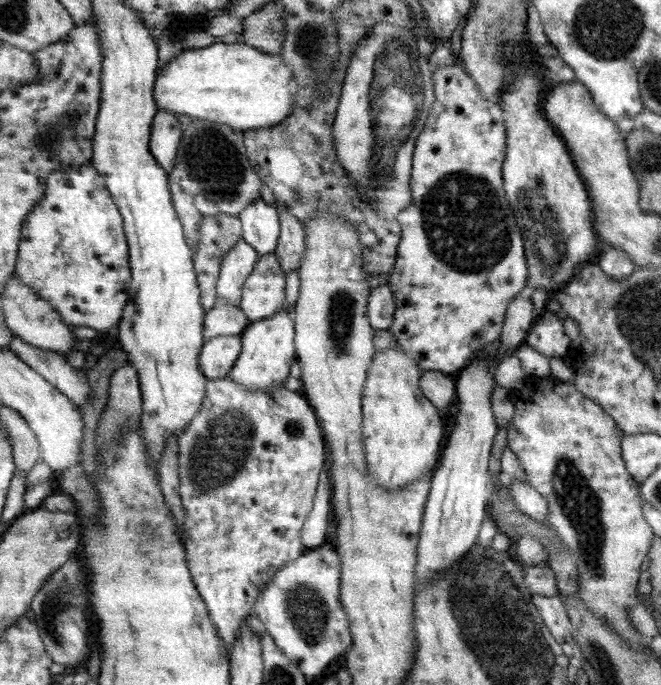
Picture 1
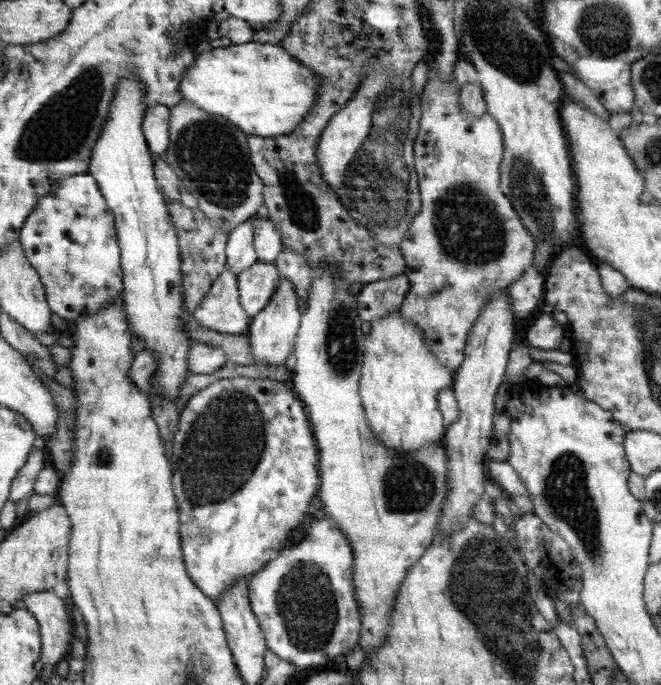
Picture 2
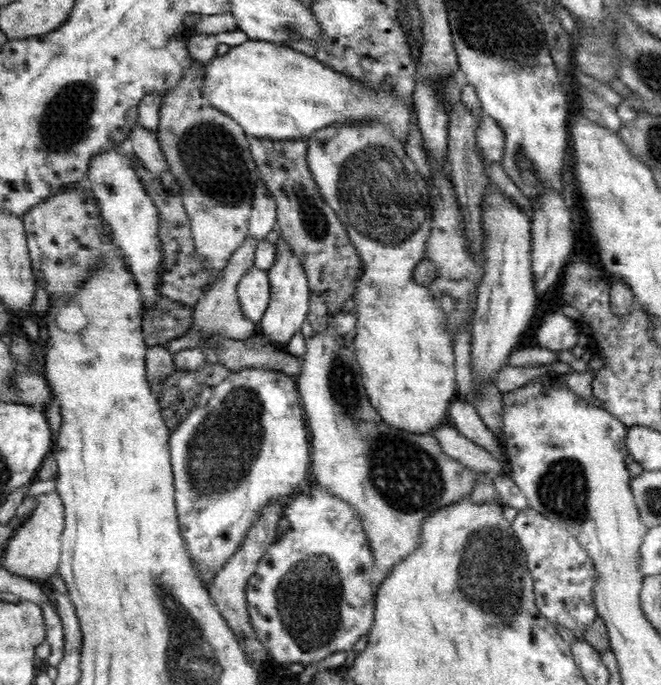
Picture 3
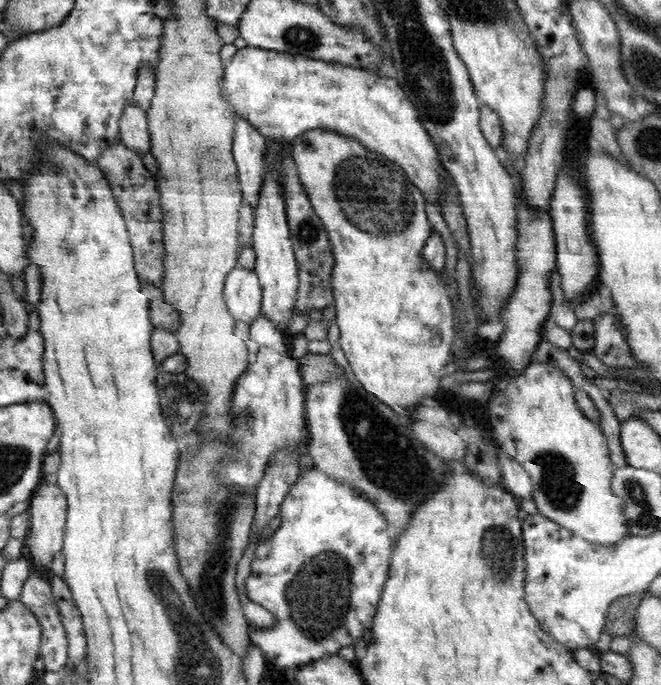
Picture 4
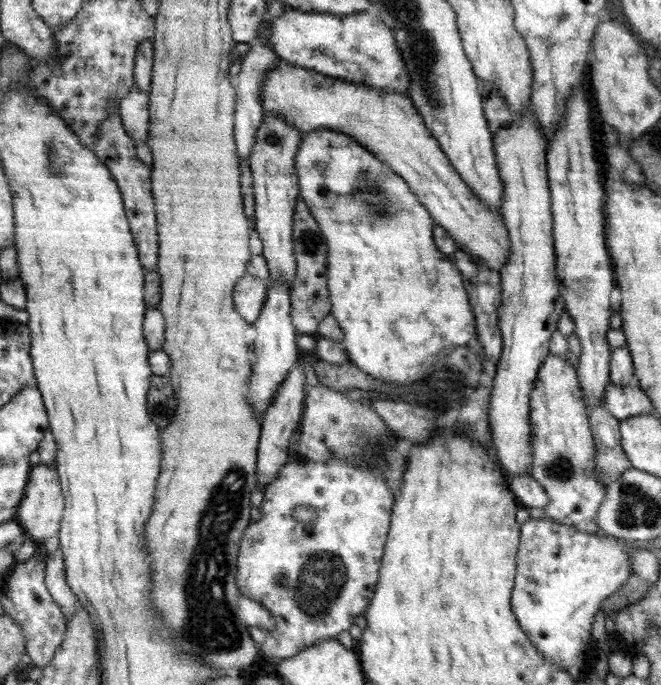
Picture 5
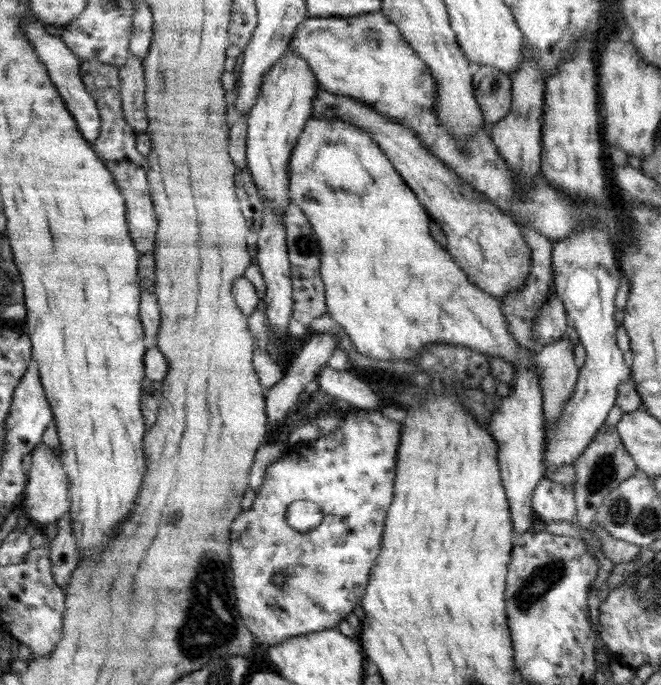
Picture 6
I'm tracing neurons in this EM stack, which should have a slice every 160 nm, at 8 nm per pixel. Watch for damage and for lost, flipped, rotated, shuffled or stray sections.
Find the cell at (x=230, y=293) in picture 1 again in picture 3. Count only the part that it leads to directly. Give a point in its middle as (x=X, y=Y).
(x=265, y=218)

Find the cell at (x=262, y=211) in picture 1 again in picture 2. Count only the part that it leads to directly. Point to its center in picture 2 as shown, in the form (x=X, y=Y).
(x=268, y=238)

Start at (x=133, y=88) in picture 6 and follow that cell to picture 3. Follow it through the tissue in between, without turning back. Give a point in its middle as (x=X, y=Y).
(x=146, y=146)

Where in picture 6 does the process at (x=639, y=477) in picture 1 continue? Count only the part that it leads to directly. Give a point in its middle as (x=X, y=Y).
(x=643, y=436)

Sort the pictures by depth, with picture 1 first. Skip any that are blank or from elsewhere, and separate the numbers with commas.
1, 2, 3, 4, 5, 6

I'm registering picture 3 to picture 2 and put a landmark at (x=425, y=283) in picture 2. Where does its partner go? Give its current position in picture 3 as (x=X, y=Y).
(x=429, y=286)

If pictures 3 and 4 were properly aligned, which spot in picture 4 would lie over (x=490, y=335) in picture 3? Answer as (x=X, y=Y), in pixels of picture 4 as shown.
(x=479, y=332)

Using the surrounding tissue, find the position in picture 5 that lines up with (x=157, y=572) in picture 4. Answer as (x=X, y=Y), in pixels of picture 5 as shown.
(x=152, y=570)

